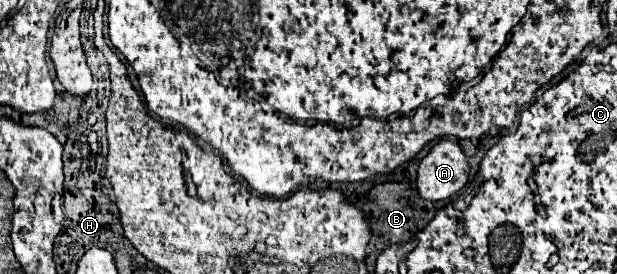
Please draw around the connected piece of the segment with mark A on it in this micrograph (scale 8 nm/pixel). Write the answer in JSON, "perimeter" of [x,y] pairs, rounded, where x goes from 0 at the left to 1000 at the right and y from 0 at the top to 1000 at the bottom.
{"perimeter":[[[715,511],[682,584],[676,628],[679,708],[699,737],[724,730],[757,672],[760,628],[763,606],[747,533],[731,511]]]}

